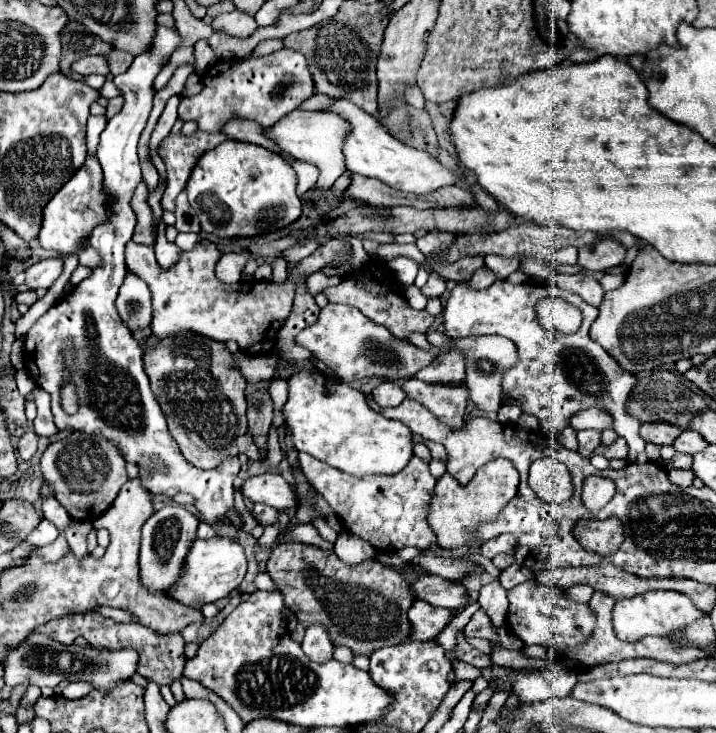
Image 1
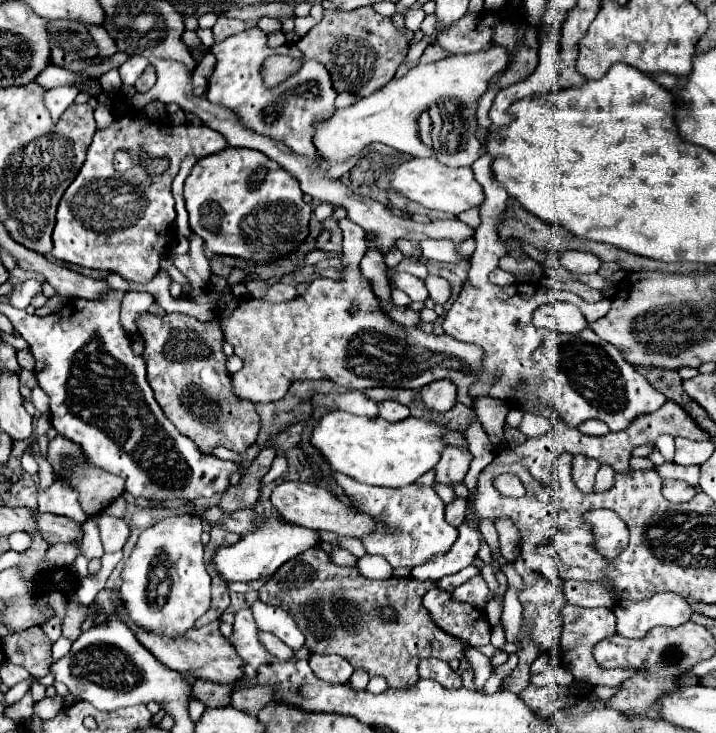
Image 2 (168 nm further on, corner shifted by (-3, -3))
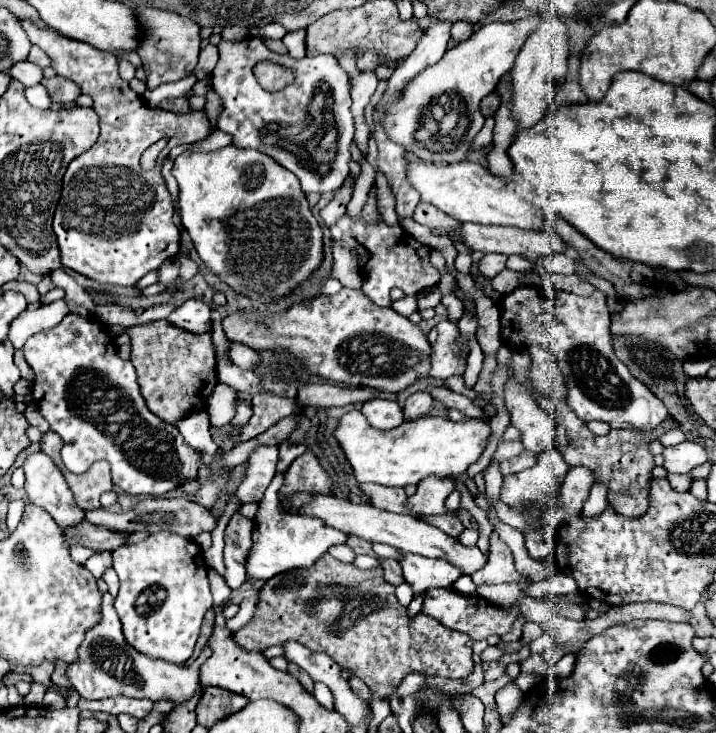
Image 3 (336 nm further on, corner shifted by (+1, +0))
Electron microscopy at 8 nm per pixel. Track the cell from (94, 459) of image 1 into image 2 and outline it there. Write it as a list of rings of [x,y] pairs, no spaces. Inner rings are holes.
[[[61,436],[53,438],[51,444],[49,444],[47,460],[53,466],[53,472],[57,474],[57,478],[63,480],[63,482],[69,482],[69,486],[73,490],[77,490],[79,504],[81,504],[81,508],[83,508],[83,512],[87,516],[101,514],[113,500],[117,500],[125,492],[125,480],[121,476],[117,476],[117,474],[101,470],[99,466],[93,466],[87,460],[87,456],[83,454],[81,446],[77,442],[73,442],[73,440],[67,440],[67,438],[61,438]]]

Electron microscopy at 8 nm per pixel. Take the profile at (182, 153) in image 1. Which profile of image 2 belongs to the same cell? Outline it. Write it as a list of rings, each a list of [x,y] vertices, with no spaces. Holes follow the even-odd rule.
[[[117,100],[113,112],[115,122],[107,130],[95,132],[85,164],[57,206],[51,254],[69,264],[115,272],[127,280],[145,284],[159,272],[159,256],[165,254],[173,242],[175,202],[171,182],[183,158],[215,154],[227,148],[227,140],[207,126],[173,126],[167,122],[145,126],[125,100]],[[141,148],[145,148],[151,158],[169,158],[169,168],[161,176],[149,178],[139,162]],[[117,150],[129,150],[133,158],[137,158],[137,166],[129,170],[129,174],[117,174],[113,170],[113,154]]]

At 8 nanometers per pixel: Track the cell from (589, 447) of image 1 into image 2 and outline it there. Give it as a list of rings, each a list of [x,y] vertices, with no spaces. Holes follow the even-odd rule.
[[[583,454],[573,456],[573,480],[579,490],[593,492],[595,488],[595,474],[599,470],[599,462],[595,458],[587,458]]]

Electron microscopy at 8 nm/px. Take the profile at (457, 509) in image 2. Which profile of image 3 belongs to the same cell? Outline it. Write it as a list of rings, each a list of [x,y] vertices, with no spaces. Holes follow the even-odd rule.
[[[429,515],[429,517],[425,517],[425,521],[439,527],[441,531],[445,531],[447,535],[453,535],[453,537],[459,537],[461,531],[465,529],[463,523],[455,515]]]

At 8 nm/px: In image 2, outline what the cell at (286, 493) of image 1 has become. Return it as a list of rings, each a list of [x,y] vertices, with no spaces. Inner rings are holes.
[[[281,482],[271,492],[271,504],[279,510],[279,514],[287,522],[305,526],[311,530],[329,530],[351,538],[361,538],[361,534],[369,534],[369,530],[377,530],[377,524],[367,514],[361,514],[353,508],[343,506],[329,490],[313,484],[305,484],[305,482]]]

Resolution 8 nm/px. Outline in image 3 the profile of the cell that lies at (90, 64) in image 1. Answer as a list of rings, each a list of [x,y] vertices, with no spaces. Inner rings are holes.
[[[19,61],[19,63],[11,65],[9,75],[11,75],[13,79],[21,81],[25,87],[37,85],[37,83],[41,83],[41,79],[43,79],[41,67],[37,67],[35,63],[29,63],[29,61]]]

